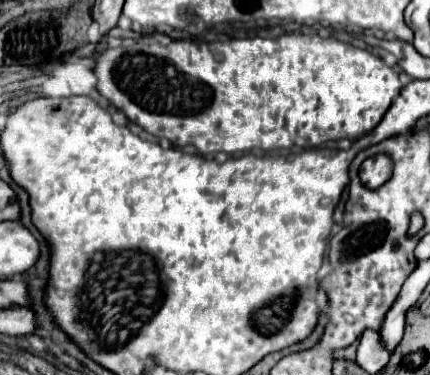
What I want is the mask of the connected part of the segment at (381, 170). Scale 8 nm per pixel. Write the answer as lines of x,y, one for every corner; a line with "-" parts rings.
373,156
361,164
359,177
367,188
377,188
381,182
389,180
393,171
393,162
389,156

